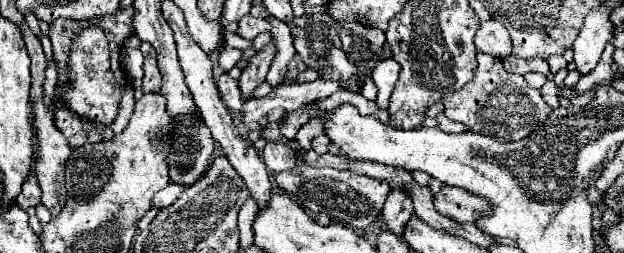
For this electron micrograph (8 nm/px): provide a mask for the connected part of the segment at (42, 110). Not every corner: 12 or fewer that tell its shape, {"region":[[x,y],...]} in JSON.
{"region":[[20,26],[32,60],[30,102],[38,140],[34,172],[52,216],[64,208],[70,146],[44,106],[48,66],[40,38]]}

